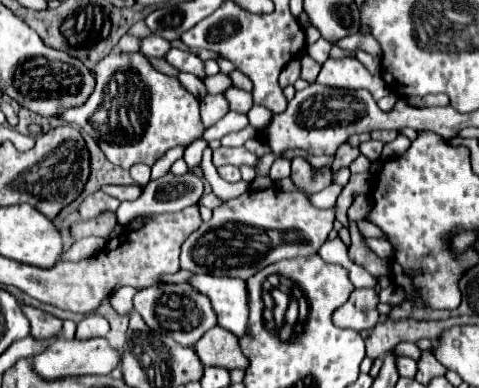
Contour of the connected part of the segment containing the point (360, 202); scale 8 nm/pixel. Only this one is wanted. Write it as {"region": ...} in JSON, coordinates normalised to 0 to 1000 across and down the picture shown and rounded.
{"region":[[[747,500],[735,521],[735,531],[727,536],[727,557],[731,567],[747,567],[747,562],[764,562],[764,552],[772,546],[772,510],[764,500]]]}

